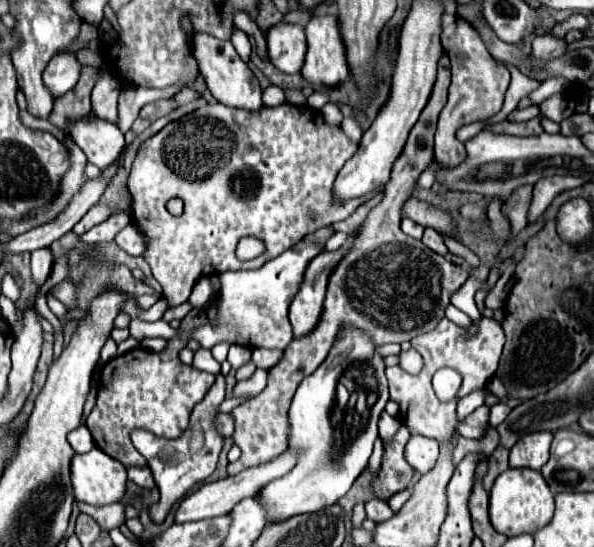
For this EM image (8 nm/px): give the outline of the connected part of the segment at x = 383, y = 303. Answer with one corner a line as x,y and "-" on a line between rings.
444,53
438,61
438,77
424,107
418,123
408,135
402,157
394,163
390,185
384,189
384,199
376,205
366,221
360,225
352,249
346,257
334,267
328,279
328,293
324,299
324,309
318,325
302,337
294,337
284,349
282,359
268,371
266,389
246,403
232,409
234,417
234,443
242,449
238,461
228,463
228,475
238,475
244,469
258,467
272,461
286,451
286,433
288,433
288,407
296,393
296,387
304,377
314,373
322,361
328,357
338,331
344,325
366,331
374,345
384,343
402,343
410,341
420,333
428,333
444,317
444,309
450,303
450,295
458,291
468,279
468,271
460,265
450,263
446,257
428,249
422,241
408,237
400,229
402,207
410,199
412,187
416,185
418,175
434,159
432,143
436,133
436,123
442,107
446,105
446,95
450,87
450,59

